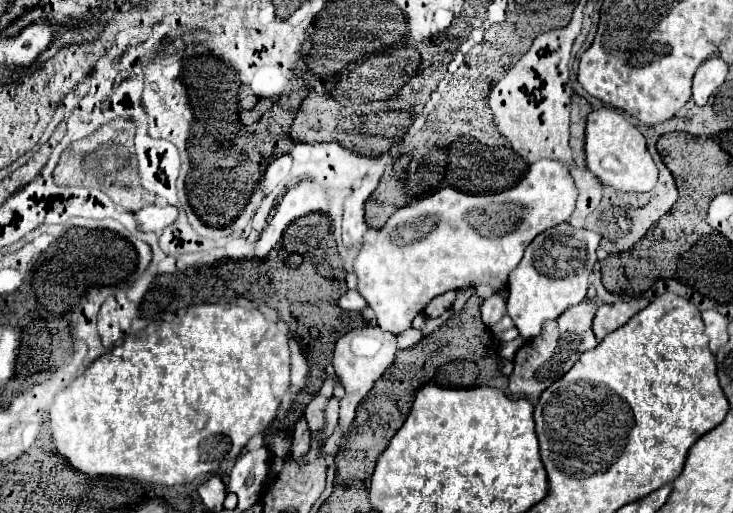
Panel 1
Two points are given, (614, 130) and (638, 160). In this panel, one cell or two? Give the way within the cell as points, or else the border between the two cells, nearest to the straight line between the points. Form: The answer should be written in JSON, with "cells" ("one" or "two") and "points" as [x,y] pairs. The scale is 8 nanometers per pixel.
{"cells":"one","points":[[618,149]]}

